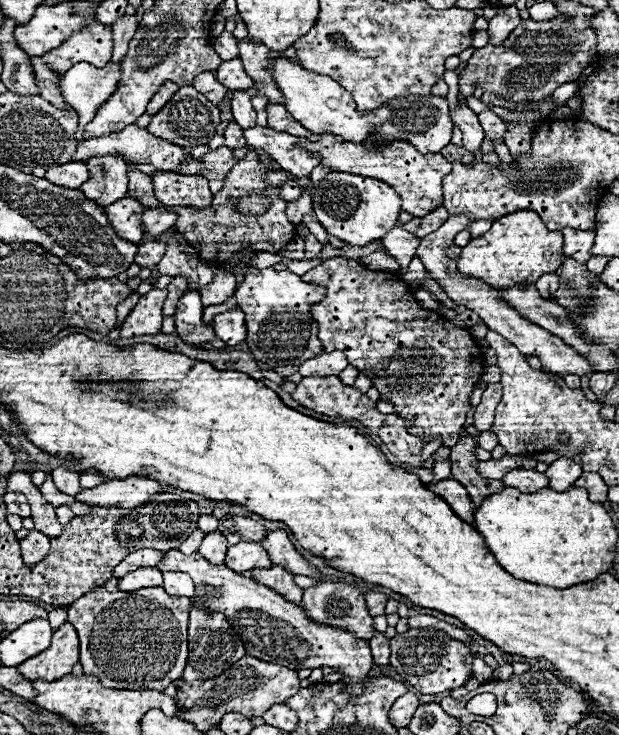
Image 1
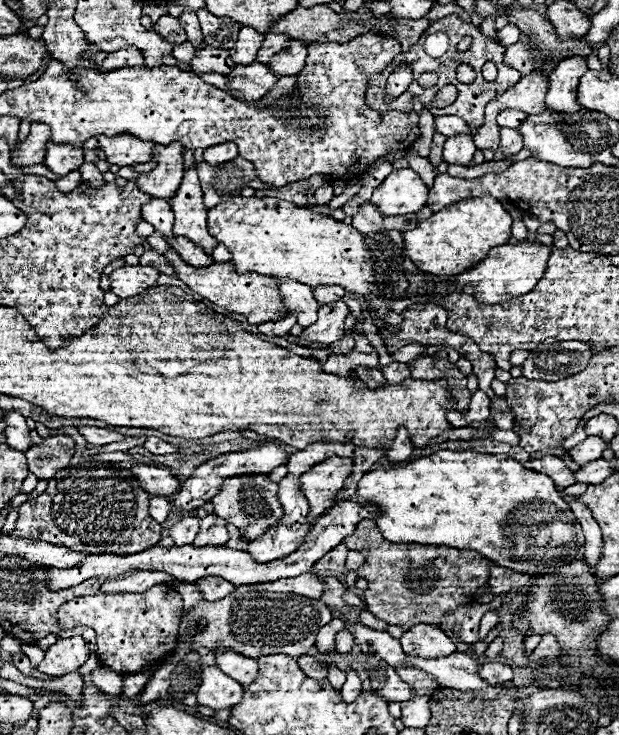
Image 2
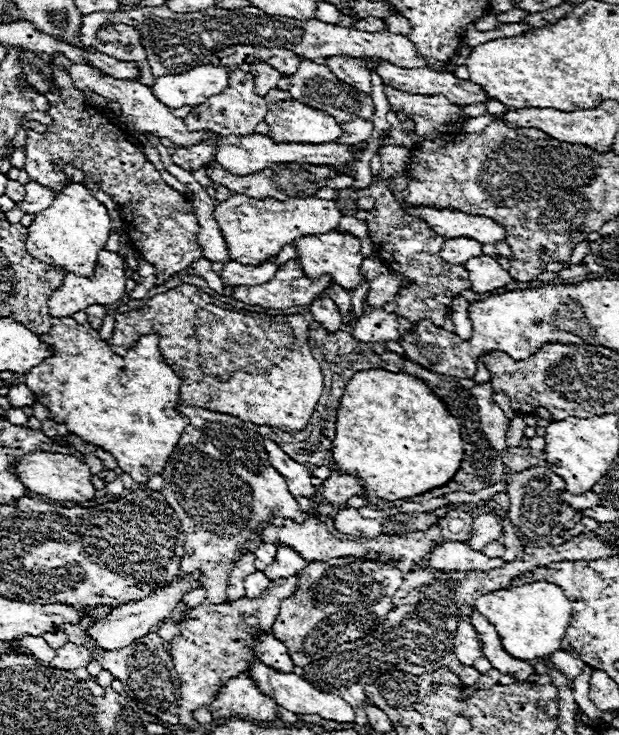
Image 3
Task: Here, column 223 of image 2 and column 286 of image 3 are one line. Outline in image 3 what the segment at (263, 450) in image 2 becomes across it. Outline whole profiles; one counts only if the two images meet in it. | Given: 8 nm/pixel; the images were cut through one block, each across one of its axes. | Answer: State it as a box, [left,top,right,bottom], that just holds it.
[264,440,318,498]

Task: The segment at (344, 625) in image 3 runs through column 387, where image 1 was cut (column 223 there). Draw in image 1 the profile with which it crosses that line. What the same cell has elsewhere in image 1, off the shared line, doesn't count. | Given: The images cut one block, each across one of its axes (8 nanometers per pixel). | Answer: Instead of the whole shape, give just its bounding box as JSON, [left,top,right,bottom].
[158,550,372,694]

